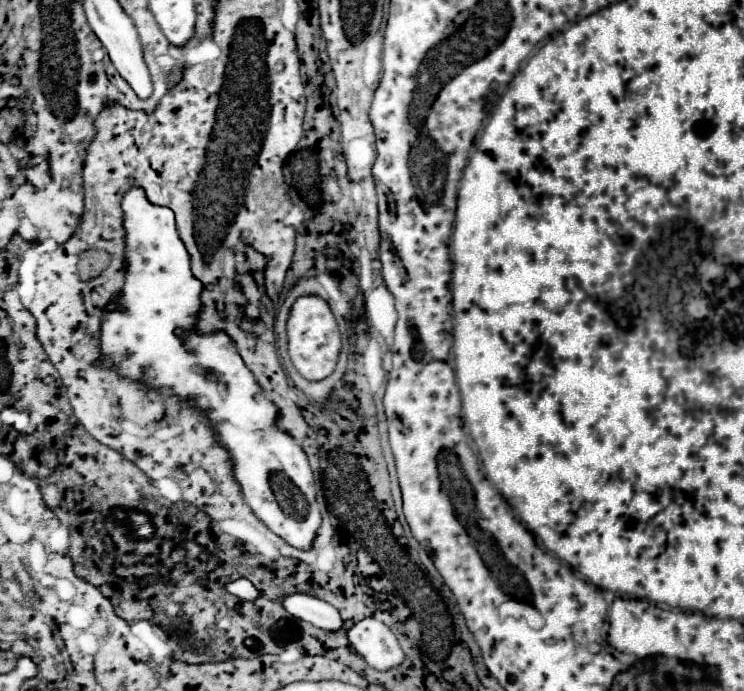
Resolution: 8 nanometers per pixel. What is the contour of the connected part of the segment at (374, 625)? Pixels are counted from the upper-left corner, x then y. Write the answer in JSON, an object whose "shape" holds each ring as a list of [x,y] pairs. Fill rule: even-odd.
{"shape":[[[366,617],[346,629],[350,645],[366,659],[370,667],[390,669],[404,661],[404,651],[394,633],[374,617]]]}

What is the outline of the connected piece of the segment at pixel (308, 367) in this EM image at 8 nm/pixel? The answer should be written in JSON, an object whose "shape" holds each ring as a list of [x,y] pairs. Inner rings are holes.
{"shape":[[[318,295],[298,297],[290,309],[286,333],[288,333],[288,355],[302,377],[310,381],[320,381],[334,371],[340,353],[340,331],[330,311],[330,305],[322,297]]]}

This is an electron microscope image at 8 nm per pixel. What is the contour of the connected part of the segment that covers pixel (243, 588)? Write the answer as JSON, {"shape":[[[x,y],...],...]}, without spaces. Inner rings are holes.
{"shape":[[[236,579],[236,581],[228,583],[226,591],[236,595],[236,597],[240,597],[242,601],[254,601],[254,599],[260,597],[260,591],[250,581],[246,581],[246,579]]]}

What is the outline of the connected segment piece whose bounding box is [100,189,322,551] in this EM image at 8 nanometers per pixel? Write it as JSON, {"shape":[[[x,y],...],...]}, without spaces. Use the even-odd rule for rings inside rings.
{"shape":[[[130,189],[122,199],[124,211],[124,229],[126,229],[126,259],[128,259],[128,281],[124,291],[124,311],[104,313],[102,321],[102,363],[114,367],[122,377],[142,379],[150,387],[170,387],[172,393],[180,397],[208,397],[208,417],[216,427],[218,441],[232,453],[234,457],[234,477],[242,485],[244,499],[250,509],[262,519],[270,531],[280,535],[286,543],[296,549],[310,551],[316,539],[316,533],[322,523],[320,509],[316,505],[316,489],[314,475],[302,447],[284,431],[276,429],[278,409],[272,401],[264,399],[260,393],[260,385],[254,375],[248,371],[244,361],[240,359],[234,341],[226,333],[212,335],[196,335],[194,323],[196,313],[200,309],[200,291],[202,283],[190,273],[190,259],[184,249],[184,243],[178,239],[174,213],[168,207],[152,205],[142,189]],[[174,329],[186,329],[186,337],[180,339],[174,335]]]}

